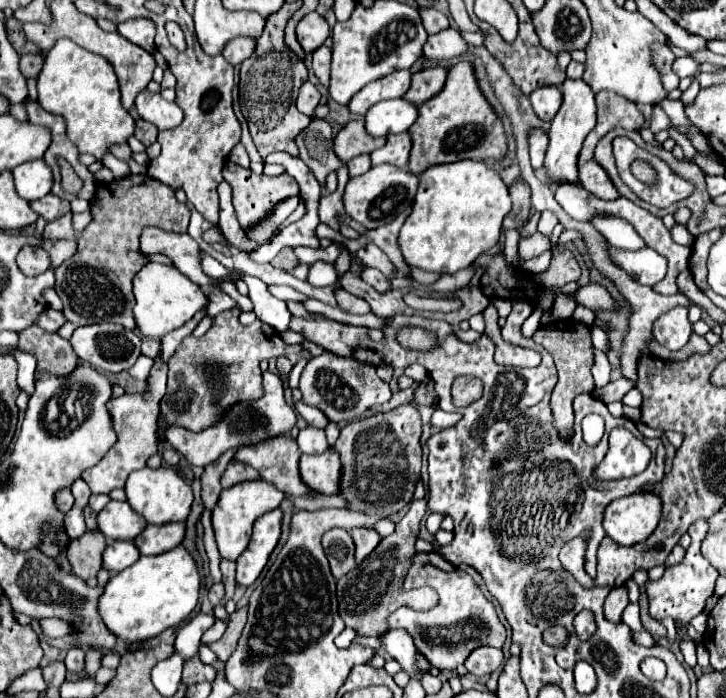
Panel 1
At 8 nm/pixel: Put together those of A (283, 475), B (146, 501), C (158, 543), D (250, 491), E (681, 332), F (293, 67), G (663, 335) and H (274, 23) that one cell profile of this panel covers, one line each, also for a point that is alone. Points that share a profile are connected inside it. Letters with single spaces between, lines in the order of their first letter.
A
B
C
D
E G
F H

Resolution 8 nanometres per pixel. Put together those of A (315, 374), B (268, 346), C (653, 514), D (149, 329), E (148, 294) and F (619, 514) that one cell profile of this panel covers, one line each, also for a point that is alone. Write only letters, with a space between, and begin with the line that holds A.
A
B
C F
D E

